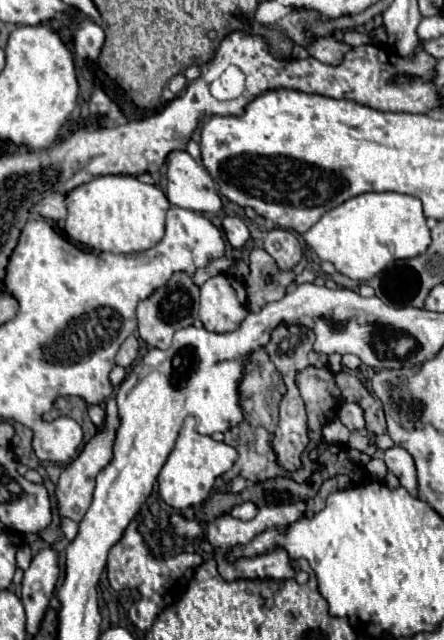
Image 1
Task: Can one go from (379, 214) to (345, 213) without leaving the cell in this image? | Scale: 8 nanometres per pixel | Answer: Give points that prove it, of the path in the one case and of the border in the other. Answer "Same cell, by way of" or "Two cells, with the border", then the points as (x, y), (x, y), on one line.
Same cell, by way of (362, 211)

